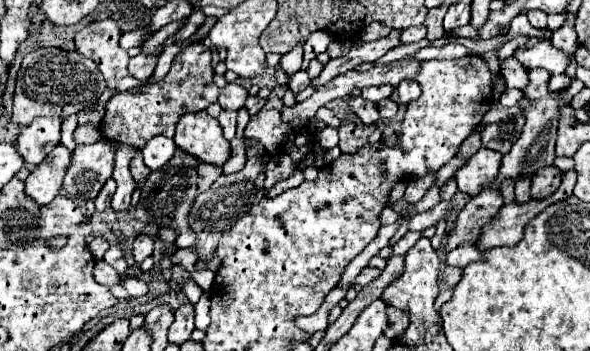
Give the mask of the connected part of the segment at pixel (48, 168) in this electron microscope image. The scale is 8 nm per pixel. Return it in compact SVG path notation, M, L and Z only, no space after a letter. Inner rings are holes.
M58 144L44 158L44 162L38 164L26 178L26 194L32 196L42 206L50 204L62 188L62 180L66 168L70 166L70 160L72 160L72 152L66 146Z

